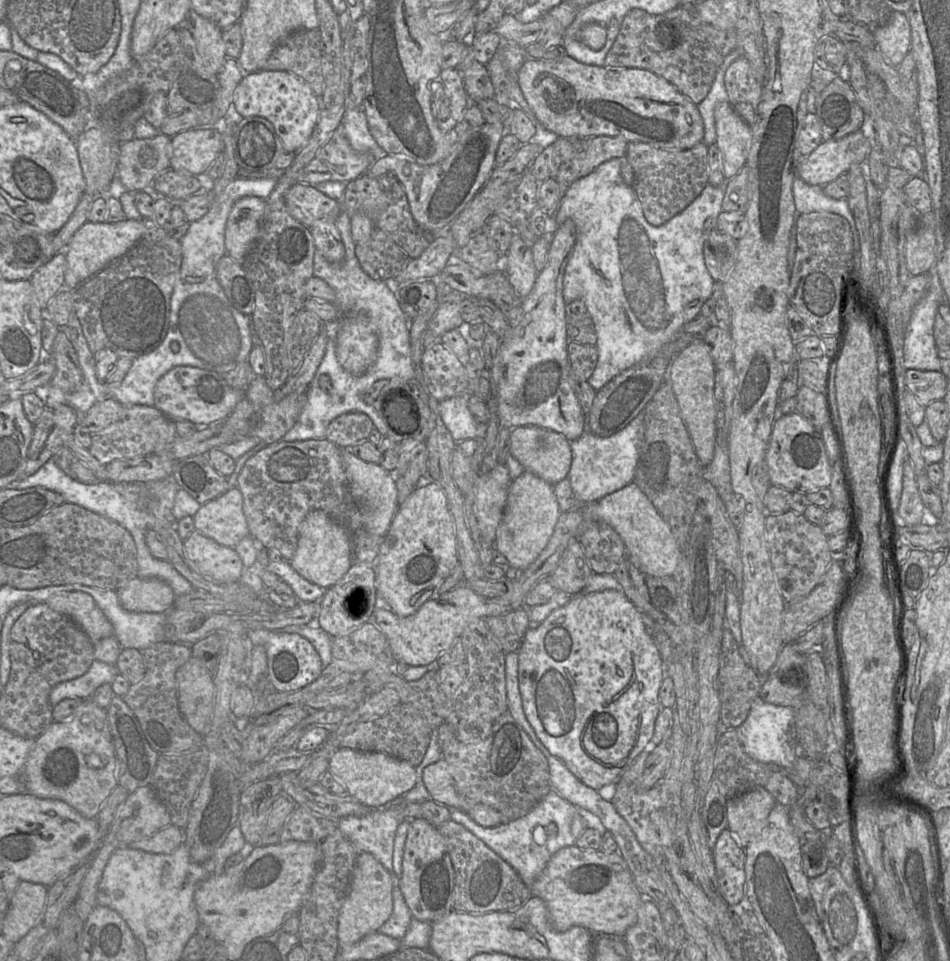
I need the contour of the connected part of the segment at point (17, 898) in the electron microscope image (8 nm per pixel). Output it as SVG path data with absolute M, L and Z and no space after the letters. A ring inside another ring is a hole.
M20 880L3 922L2 935L9 942L16 944L39 923L47 895L48 887Z

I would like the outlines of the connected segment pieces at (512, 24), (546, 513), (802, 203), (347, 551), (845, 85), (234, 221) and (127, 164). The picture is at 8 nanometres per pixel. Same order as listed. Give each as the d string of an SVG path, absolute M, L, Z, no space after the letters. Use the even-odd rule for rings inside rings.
M505 14L494 32L498 34L504 42L516 43L525 47L531 43L536 43L541 35L543 23L541 18L529 23L520 22L515 15Z
M525 470L511 482L503 518L496 534L496 551L507 558L510 568L524 571L546 547L561 514L553 485Z
M795 177L792 190L796 212L830 212L847 220L853 236L854 258L860 258L859 236L847 200L830 198L823 193L822 186L809 185L799 177Z
M323 510L310 511L299 526L297 548L289 561L291 567L309 582L327 590L342 579L353 562L350 533Z
M837 76L816 98L815 116L820 126L823 141L841 139L859 130L869 129L868 117L858 104L855 93L848 82Z
M243 197L230 210L225 227L225 252L242 263L255 245L266 200Z
M159 133L153 138L137 139L120 143L116 179L120 188L129 192L150 189L154 179L170 169L172 156L171 137Z

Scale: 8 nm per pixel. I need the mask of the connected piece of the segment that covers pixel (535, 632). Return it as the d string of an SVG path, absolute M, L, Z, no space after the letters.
M623 590L581 592L571 595L569 602L550 613L540 625L529 628L526 632L517 651L519 690L525 715L543 745L553 756L560 759L583 784L598 792L604 786L614 784L633 760L648 746L653 736L656 718L662 710L659 689L666 676L666 664L643 621L642 612L628 599Z

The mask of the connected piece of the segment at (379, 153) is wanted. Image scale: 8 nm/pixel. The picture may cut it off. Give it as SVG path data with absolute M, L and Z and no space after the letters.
M351 94L345 99L345 107L341 128L351 147L358 152L369 154L374 160L386 156L387 153L370 134L365 113L354 104Z

